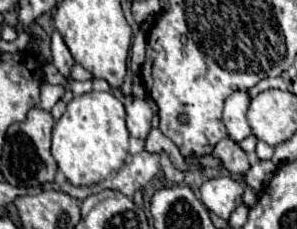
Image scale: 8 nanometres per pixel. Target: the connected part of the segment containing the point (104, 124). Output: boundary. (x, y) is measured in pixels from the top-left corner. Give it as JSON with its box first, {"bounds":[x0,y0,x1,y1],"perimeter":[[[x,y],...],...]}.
{"bounds":[52,92,128,184],"perimeter":[[[90,92],[76,96],[62,118],[52,128],[52,156],[60,172],[74,184],[94,184],[106,180],[112,172],[120,170],[128,156],[128,130],[126,110],[112,92]]]}

